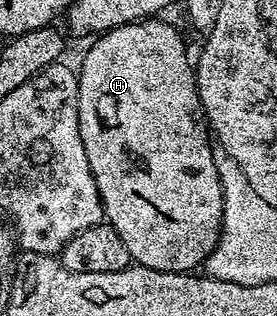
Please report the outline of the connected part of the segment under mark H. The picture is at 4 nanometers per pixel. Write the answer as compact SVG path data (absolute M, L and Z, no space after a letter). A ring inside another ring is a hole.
M153 16L150 18L142 18L135 22L127 22L121 26L115 26L113 30L106 30L103 34L99 35L95 39L96 42L88 51L84 54L84 59L81 60L80 66L78 65L78 124L80 125L80 135L82 136L82 144L86 148L86 156L90 160L90 168L94 172L96 177L96 183L98 184L98 192L100 193L100 199L104 205L104 216L107 222L114 227L118 232L118 236L122 236L122 244L126 244L126 248L130 252L132 262L137 266L149 266L155 270L161 268L171 268L179 270L181 272L191 271L193 268L199 267L203 263L207 254L211 250L211 246L216 242L216 235L220 233L220 214L221 214L221 188L220 177L218 176L213 162L213 147L210 145L210 134L206 129L206 123L204 120L204 111L200 109L200 97L198 96L198 88L196 87L196 76L194 73L193 63L188 62L188 54L184 51L184 38L171 26L168 22L163 22L163 17Z

